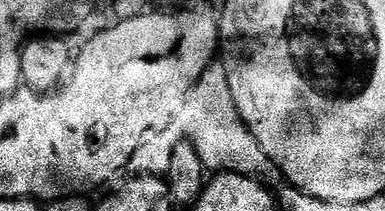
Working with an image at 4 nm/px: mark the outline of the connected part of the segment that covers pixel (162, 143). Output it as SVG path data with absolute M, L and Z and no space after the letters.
M214 63L205 71L202 79L198 79L196 86L188 92L186 108L179 109L165 129L155 129L153 133L146 135L146 139L142 139L142 143L138 143L138 151L134 151L134 155L128 160L127 168L133 169L133 174L149 177L167 174L170 155L184 134L187 140L198 146L200 161L205 170L249 175L273 172L274 166L262 151L258 139L254 139L254 135L244 126L244 120L238 115L234 95L230 91L230 79L223 64Z

